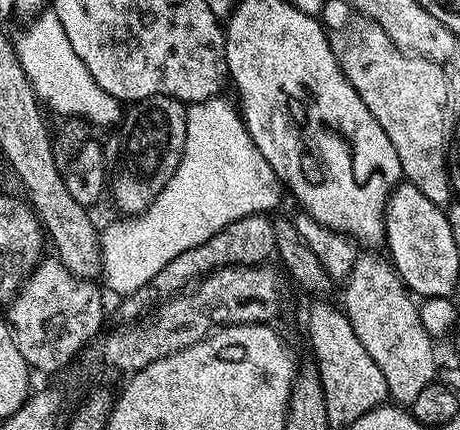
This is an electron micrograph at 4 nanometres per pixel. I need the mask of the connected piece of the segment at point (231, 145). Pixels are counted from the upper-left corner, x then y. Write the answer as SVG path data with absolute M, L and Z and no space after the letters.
M217 95L215 97L211 97L210 99L206 99L205 101L193 101L191 104L187 106L188 111L188 122L186 123L186 143L184 144L184 150L182 151L182 159L178 163L178 167L174 171L174 175L170 179L170 183L166 183L166 187L162 187L162 191L158 195L158 199L154 199L154 203L150 203L150 207L146 207L144 209L144 212L137 213L135 215L128 215L125 216L123 219L124 221L112 221L109 223L108 226L103 226L103 228L100 229L100 254L102 255L102 263L100 264L101 270L102 270L102 281L103 284L106 286L108 284L108 289L112 293L117 293L117 298L123 299L125 297L128 297L133 293L134 291L138 291L142 287L146 287L146 283L150 283L150 279L154 279L154 275L158 275L158 271L162 271L162 267L166 267L166 263L170 263L171 261L176 258L177 255L182 255L182 251L190 251L190 247L198 247L202 243L206 243L206 239L210 239L210 235L218 235L218 231L222 231L222 227L226 227L230 223L234 223L238 219L242 219L243 217L249 217L250 215L254 215L255 213L262 213L265 215L271 214L273 211L271 209L276 209L280 205L280 189L282 193L282 182L280 180L280 176L277 175L277 173L274 171L274 167L270 167L270 163L266 163L266 159L262 159L262 151L258 151L258 147L254 147L254 139L250 139L250 135L248 134L248 129L244 125L244 119L240 115L240 110L237 108L235 104L232 105L228 101L223 101L223 96Z

